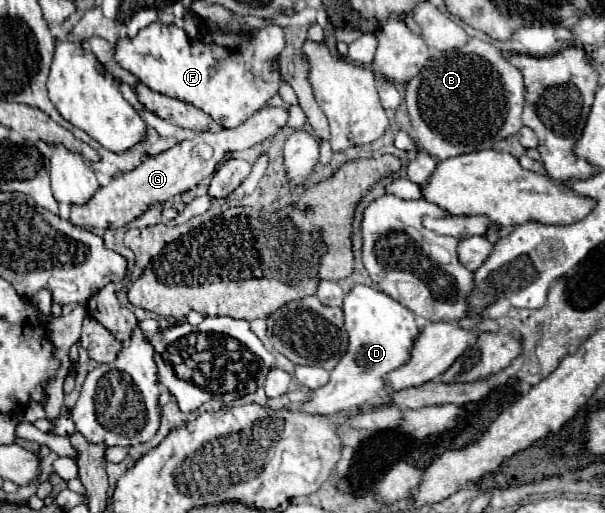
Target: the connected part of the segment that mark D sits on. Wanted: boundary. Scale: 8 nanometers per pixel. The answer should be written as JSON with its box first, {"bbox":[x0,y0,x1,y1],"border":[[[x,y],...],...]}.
{"bbox":[292,284,420,414],"border":[[[358,284],[344,298],[344,316],[346,316],[346,332],[350,338],[348,352],[342,356],[338,366],[332,370],[330,382],[324,388],[314,390],[312,400],[306,404],[292,404],[294,410],[304,410],[308,414],[336,414],[340,410],[354,410],[368,400],[376,398],[382,390],[386,390],[386,374],[402,368],[410,360],[410,352],[416,336],[420,334],[420,326],[414,314],[392,300],[382,290],[372,286]]]}

